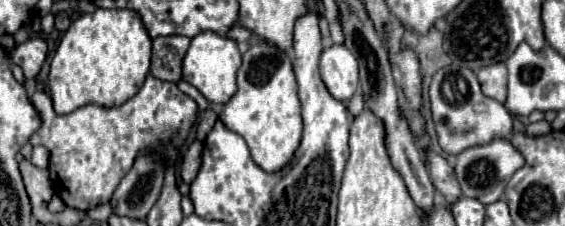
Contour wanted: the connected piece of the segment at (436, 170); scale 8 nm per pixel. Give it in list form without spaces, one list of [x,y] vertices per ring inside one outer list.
[[[433,151],[427,153],[427,163],[429,163],[429,175],[435,189],[443,195],[445,203],[453,205],[461,197],[461,187],[457,183],[453,167],[443,157],[435,155]]]

